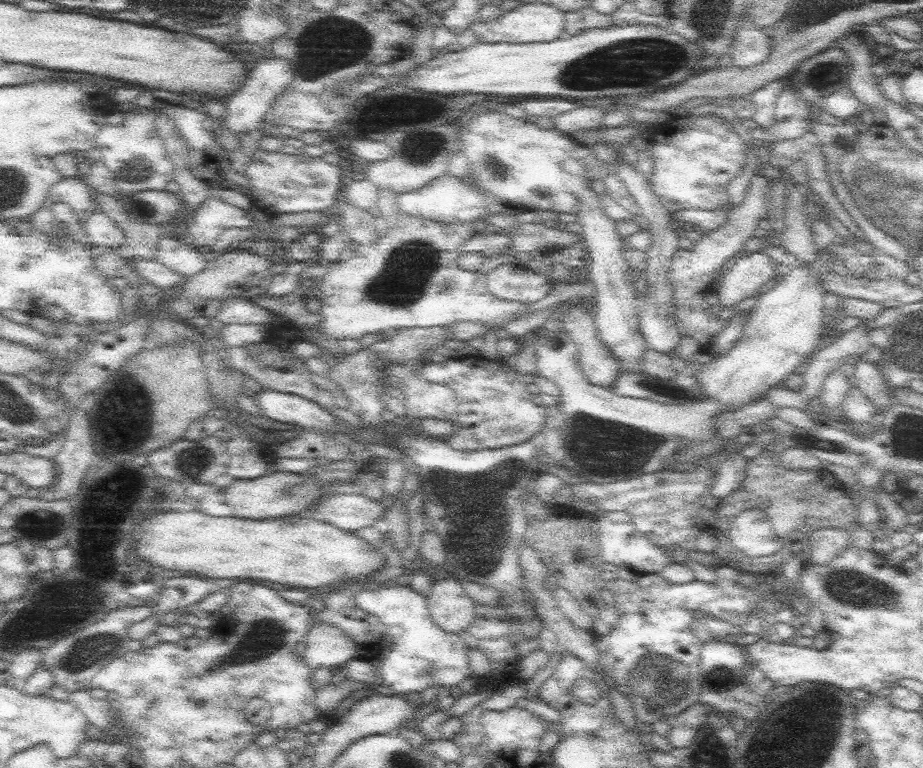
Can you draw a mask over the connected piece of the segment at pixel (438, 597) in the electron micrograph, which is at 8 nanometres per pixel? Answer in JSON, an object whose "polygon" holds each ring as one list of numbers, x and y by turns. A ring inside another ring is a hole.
{"polygon":[[452,577,433,581,427,606,438,627,461,635,467,633,476,615,474,600,466,593,462,582]]}

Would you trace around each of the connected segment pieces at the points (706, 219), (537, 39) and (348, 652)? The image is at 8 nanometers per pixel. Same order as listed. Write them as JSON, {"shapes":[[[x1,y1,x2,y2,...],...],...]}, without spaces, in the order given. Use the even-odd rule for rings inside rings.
{"shapes":[[[728,201,726,206,712,210,704,209,684,209,672,212,672,215,680,220,682,226,692,226,698,230,715,231,720,228,729,217,734,205]],[[534,2,524,4,516,8,506,7,506,13,500,18,482,23,478,17,474,17,474,23,470,25,481,44,496,44,498,42,510,42,510,44,545,43,558,39,564,33,564,12,556,6]],[[318,624,314,625,305,636,305,652,302,654,311,670,317,668,331,668,336,670,346,666,357,654,356,641,336,625]]]}

